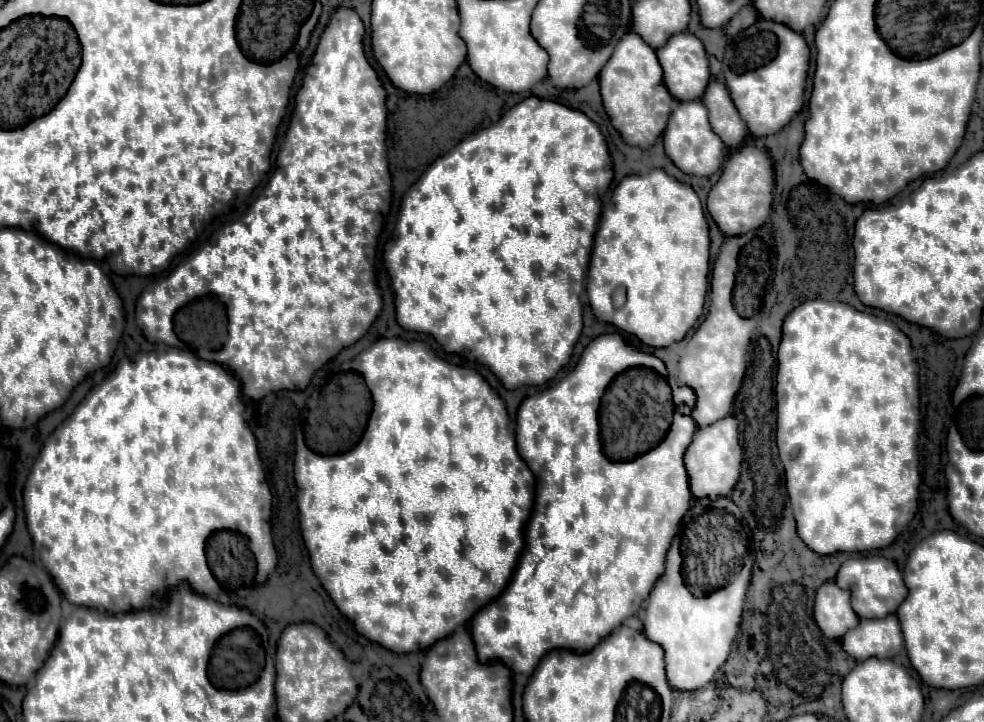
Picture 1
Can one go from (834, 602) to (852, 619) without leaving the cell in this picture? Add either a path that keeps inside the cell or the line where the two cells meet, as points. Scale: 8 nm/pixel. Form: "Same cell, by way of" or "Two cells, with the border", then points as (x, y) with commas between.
Same cell, by way of (845, 608)

